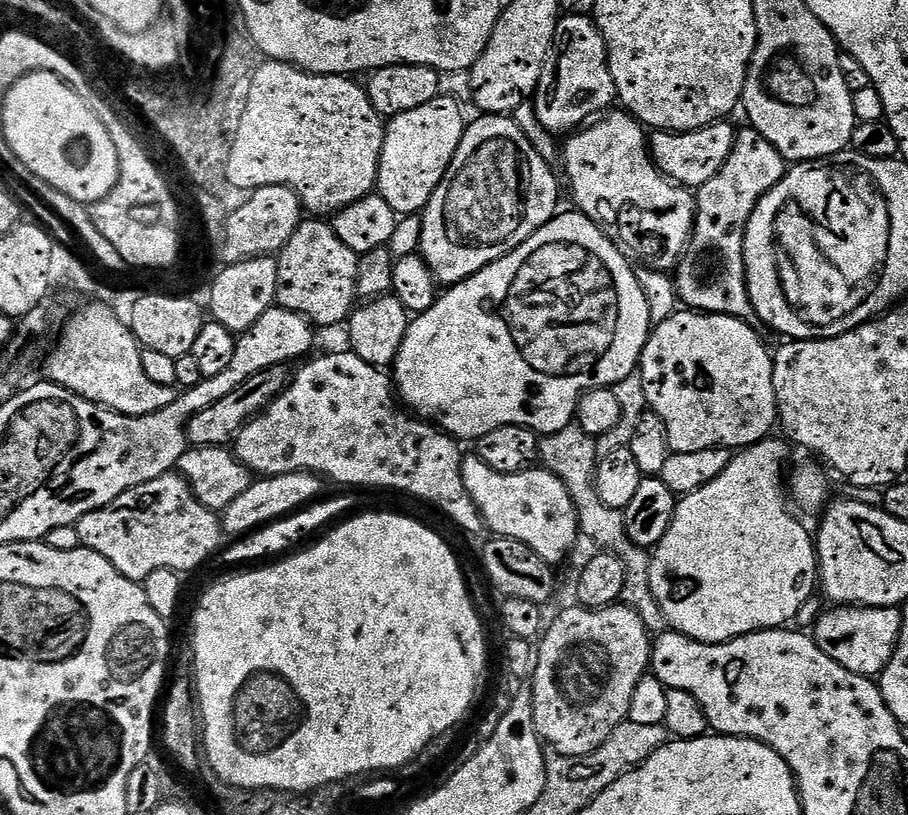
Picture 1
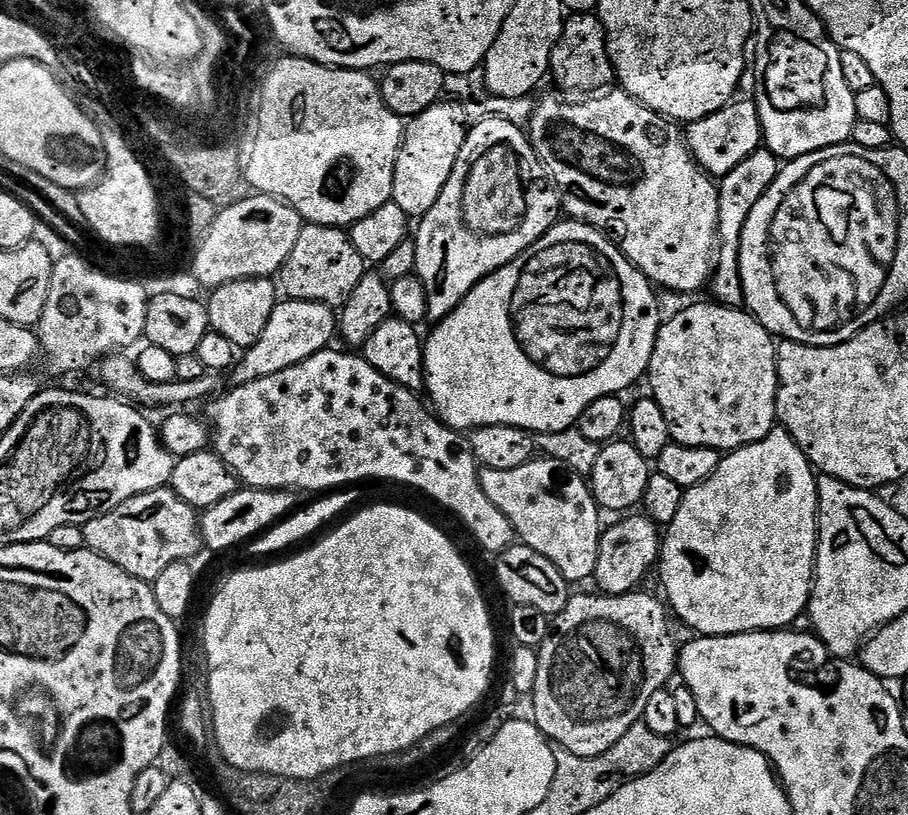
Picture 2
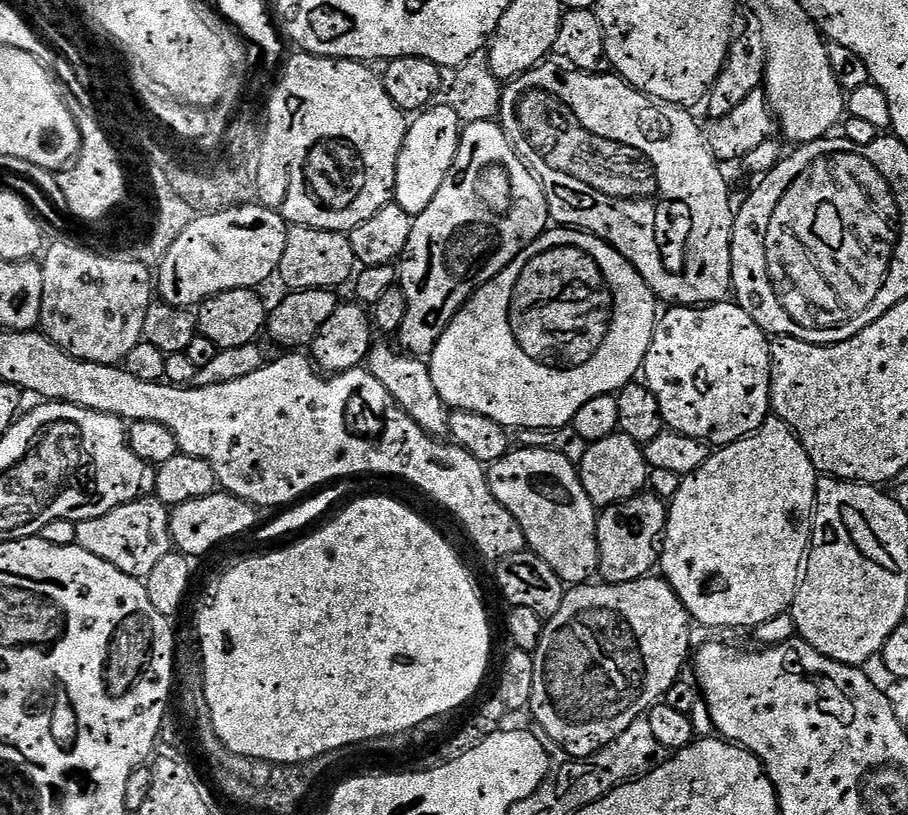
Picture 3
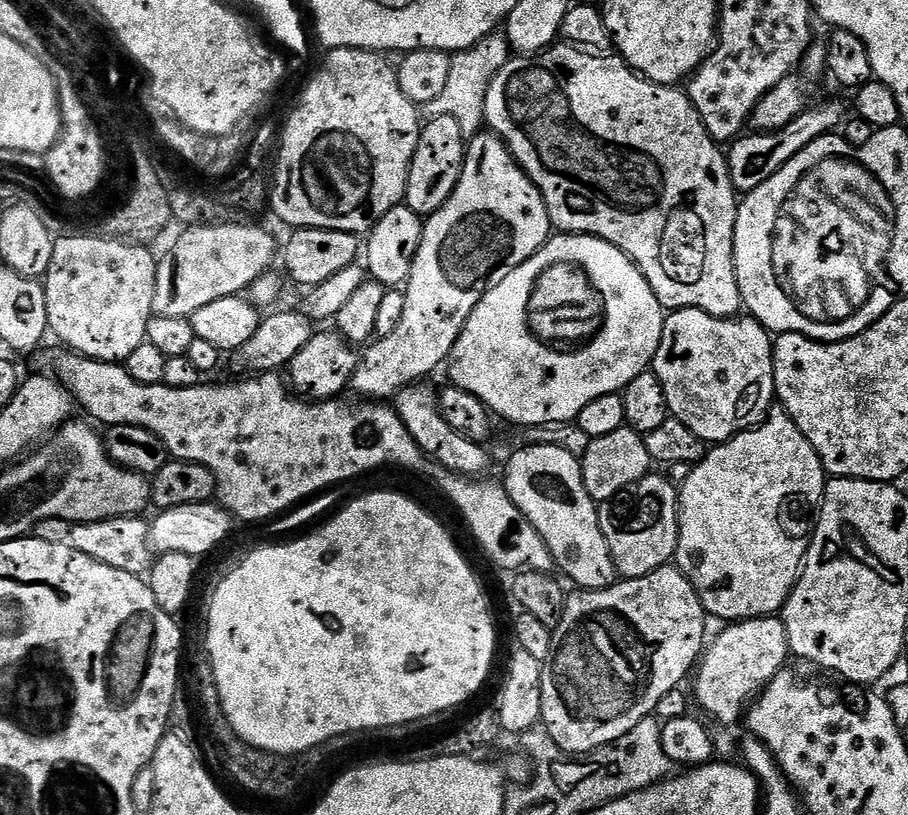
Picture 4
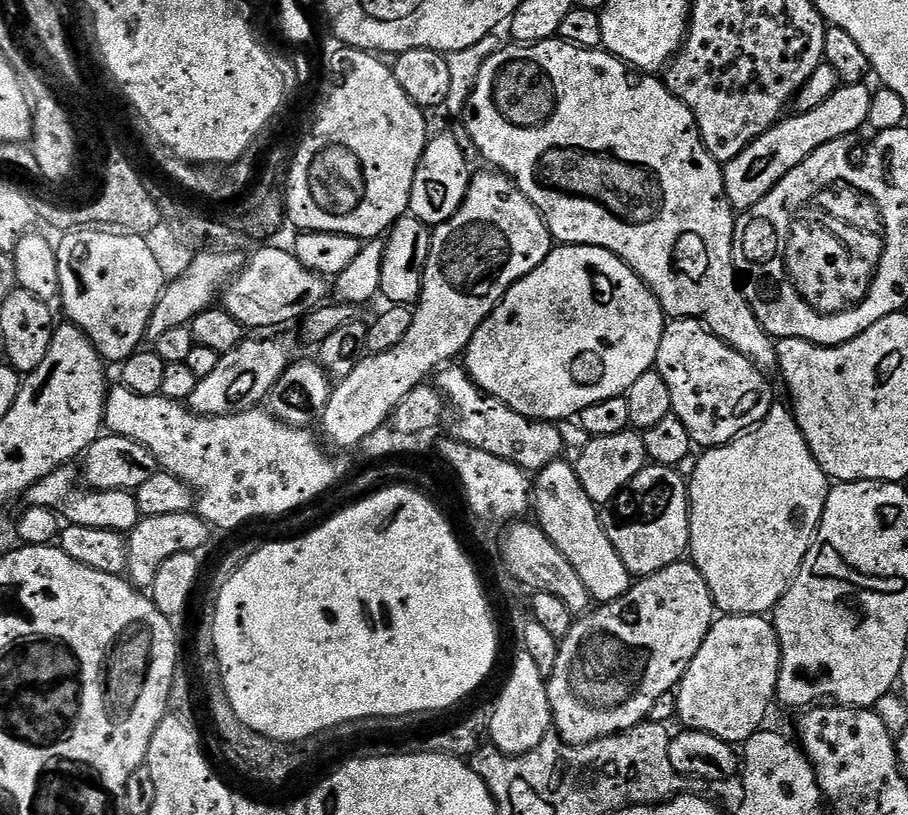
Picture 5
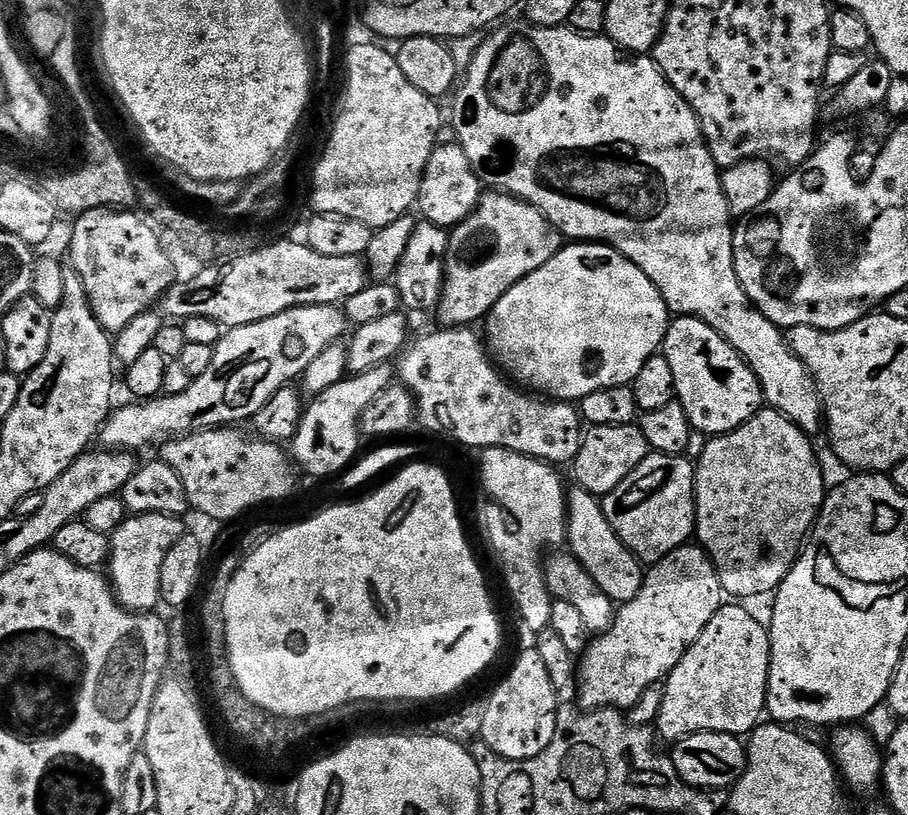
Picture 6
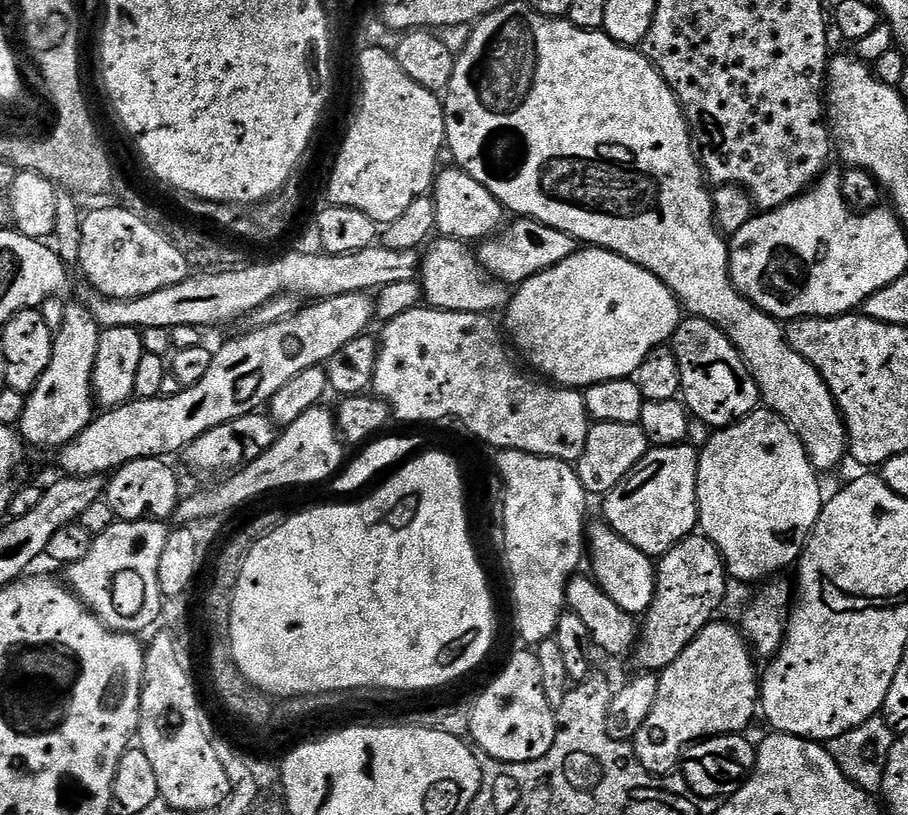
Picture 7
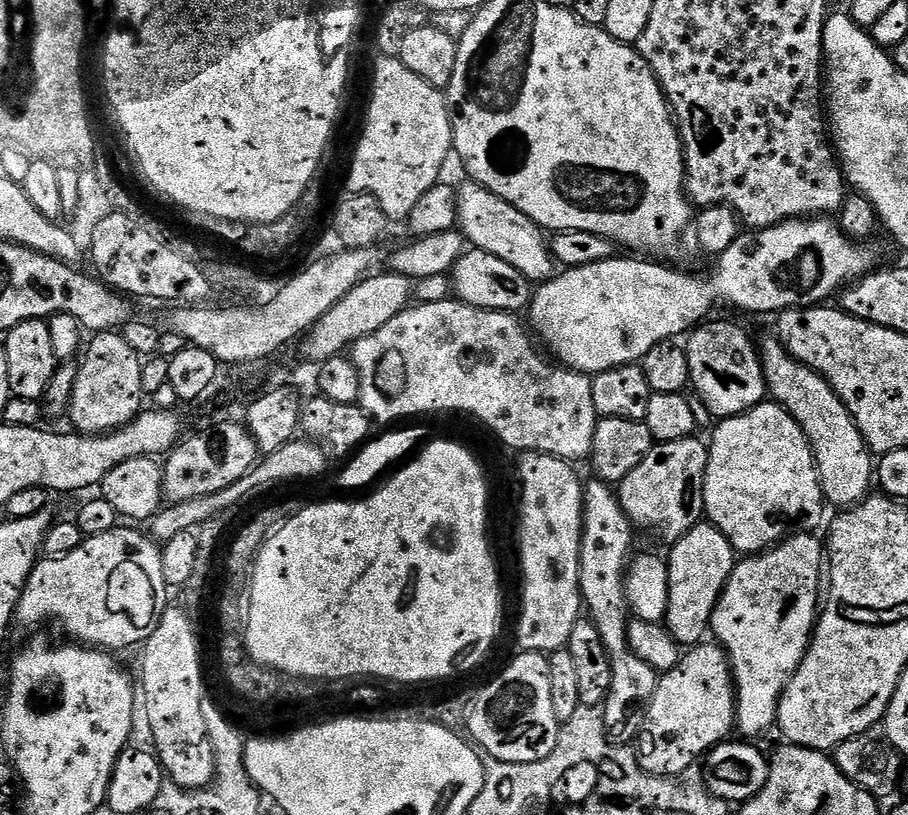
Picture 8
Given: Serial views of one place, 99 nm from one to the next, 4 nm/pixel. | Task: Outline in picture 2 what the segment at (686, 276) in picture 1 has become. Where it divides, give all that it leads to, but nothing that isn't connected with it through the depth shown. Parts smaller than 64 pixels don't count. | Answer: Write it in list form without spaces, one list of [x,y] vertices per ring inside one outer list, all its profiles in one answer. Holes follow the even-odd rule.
[[[762,146],[754,154],[750,154],[750,158],[746,158],[744,162],[738,162],[738,166],[734,166],[734,170],[730,170],[730,174],[726,174],[718,184],[720,190],[720,209],[718,210],[718,255],[714,260],[714,271],[710,277],[710,289],[717,301],[721,304],[727,304],[730,308],[741,307],[744,303],[744,291],[742,290],[742,278],[740,277],[740,235],[746,226],[746,218],[750,218],[750,210],[754,210],[754,206],[758,202],[758,198],[762,198],[762,194],[766,194],[766,190],[775,182],[776,176],[780,173],[782,167],[781,161],[767,147]]]

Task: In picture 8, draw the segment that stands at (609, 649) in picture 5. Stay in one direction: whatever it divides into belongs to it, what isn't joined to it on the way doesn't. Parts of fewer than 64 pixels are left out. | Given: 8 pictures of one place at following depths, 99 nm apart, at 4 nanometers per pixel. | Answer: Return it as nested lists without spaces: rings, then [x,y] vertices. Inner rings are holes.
[[[707,522],[694,525],[680,541],[671,545],[669,552],[672,553],[667,553],[666,559],[668,562],[670,594],[668,595],[668,613],[664,615],[663,623],[666,625],[671,636],[681,646],[695,646],[709,635],[716,603],[726,586],[726,582],[730,578],[732,569],[738,563],[738,554],[730,546],[726,534],[722,534],[722,530],[718,530],[713,524]]]

